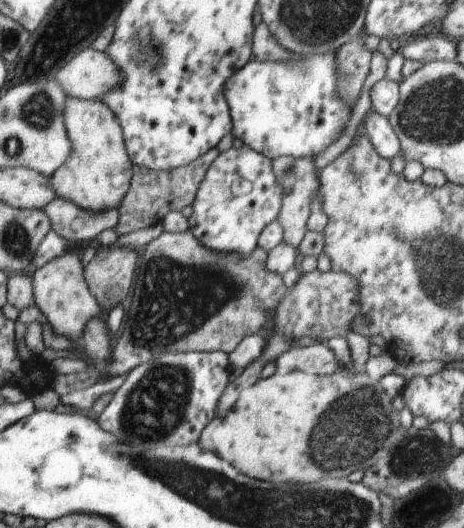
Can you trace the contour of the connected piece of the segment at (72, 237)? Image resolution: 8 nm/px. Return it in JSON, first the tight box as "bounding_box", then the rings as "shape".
{"bounding_box":[42,197,119,245],"shape":[[[57,197],[42,210],[51,220],[52,230],[74,245],[96,239],[102,231],[114,228],[119,221],[118,207],[93,213]]]}

